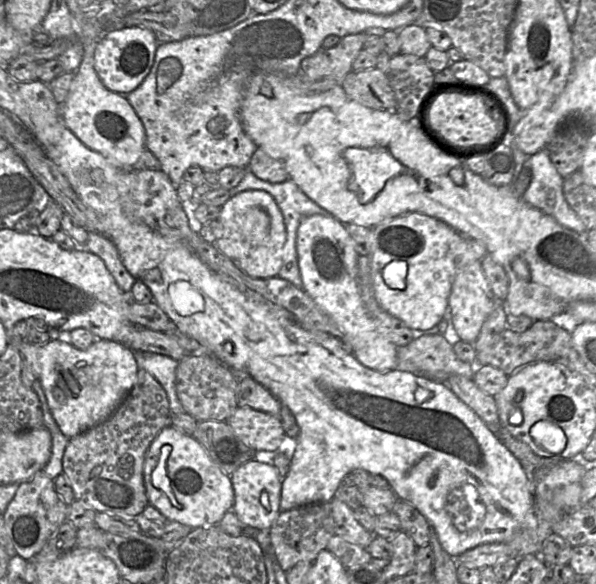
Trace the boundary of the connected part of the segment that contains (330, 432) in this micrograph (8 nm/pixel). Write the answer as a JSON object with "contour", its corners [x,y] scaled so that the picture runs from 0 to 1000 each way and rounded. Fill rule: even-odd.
{"contour":[[[106,212],[97,247],[89,255],[76,259],[97,284],[104,298],[112,305],[134,342],[164,366],[185,372],[183,409],[195,421],[206,454],[228,479],[240,483],[252,495],[257,505],[257,517],[279,536],[289,555],[304,570],[332,584],[351,606],[389,634],[394,639],[394,644],[416,642],[443,661],[465,680],[473,692],[480,693],[493,711],[503,740],[498,748],[497,769],[493,771],[488,786],[485,810],[473,820],[470,877],[503,866],[554,860],[565,849],[565,839],[574,820],[594,803],[609,803],[619,812],[643,815],[653,825],[654,837],[664,846],[669,856],[691,863],[728,902],[740,937],[760,955],[767,955],[780,943],[804,933],[852,926],[869,908],[888,899],[888,880],[894,878],[896,849],[894,830],[889,829],[889,822],[881,805],[836,748],[820,736],[810,719],[757,670],[750,654],[730,652],[706,642],[696,642],[668,632],[634,637],[609,627],[579,594],[570,580],[544,568],[518,567],[503,560],[488,548],[483,536],[471,526],[436,507],[416,507],[376,481],[309,416],[275,406],[243,384],[206,368],[200,354],[196,318],[198,310],[201,308],[201,296],[205,296],[208,289],[200,289],[173,265],[143,250]],[[133,289],[169,293],[169,313],[154,317],[138,312],[128,301]]]}

